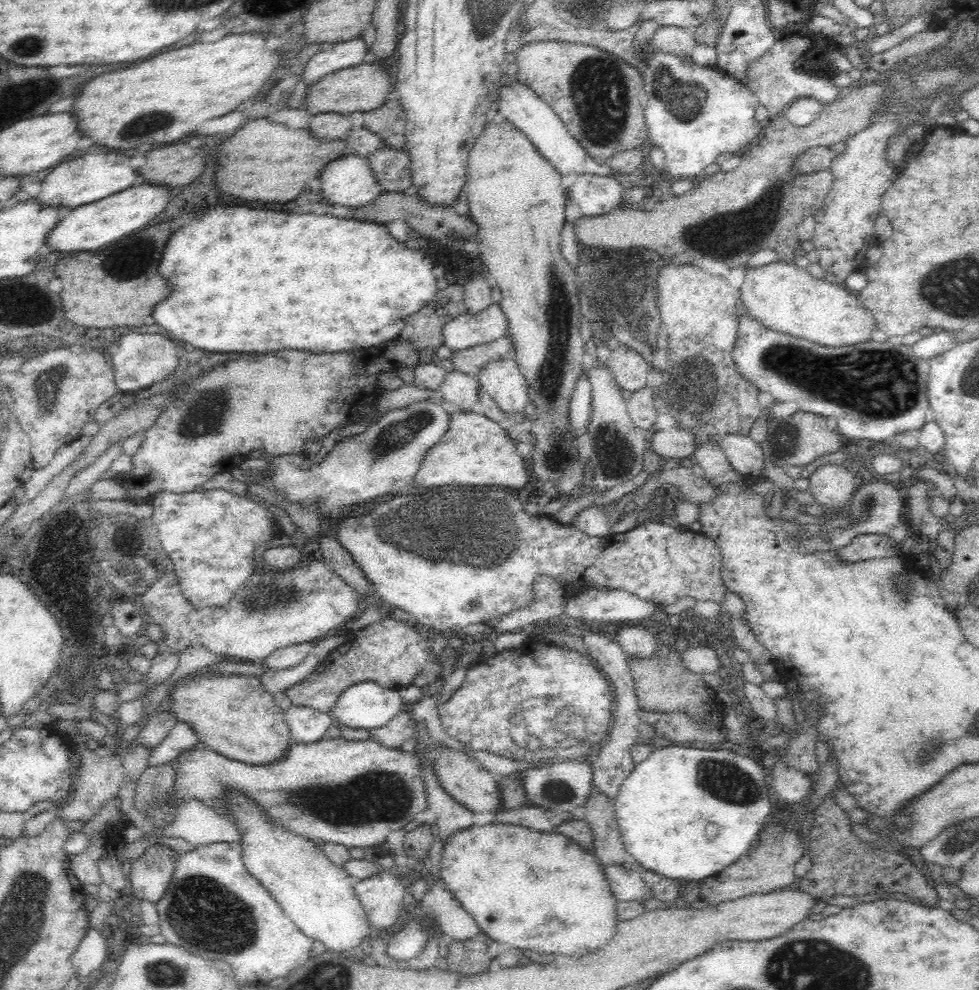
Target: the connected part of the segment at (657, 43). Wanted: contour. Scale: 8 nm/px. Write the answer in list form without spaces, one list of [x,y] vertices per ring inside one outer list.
[[[659,26],[654,32],[650,48],[672,53],[680,58],[690,58],[696,43],[690,29]]]

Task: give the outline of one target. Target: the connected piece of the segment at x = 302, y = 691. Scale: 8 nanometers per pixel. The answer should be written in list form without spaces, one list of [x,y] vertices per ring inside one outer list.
[[[390,618],[351,632],[346,643],[331,651],[327,660],[299,684],[286,691],[286,696],[294,705],[309,706],[322,713],[329,713],[340,694],[360,682],[373,681],[387,689],[398,689],[413,683],[425,664],[435,659],[432,642],[400,621]]]

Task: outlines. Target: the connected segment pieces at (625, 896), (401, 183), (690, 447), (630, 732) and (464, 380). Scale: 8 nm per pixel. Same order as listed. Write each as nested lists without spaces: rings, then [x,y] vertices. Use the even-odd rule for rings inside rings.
[[[602,865],[604,876],[617,902],[646,901],[653,898],[642,873],[621,865]]]
[[[388,146],[367,157],[372,175],[384,192],[403,193],[412,186],[411,159],[407,151],[396,151]]]
[[[666,405],[665,411],[657,410],[657,420],[653,425],[656,432],[652,435],[651,443],[648,445],[648,449],[652,450],[656,454],[667,459],[682,459],[689,461],[691,454],[694,452],[696,445],[705,441],[706,435],[696,435],[691,431],[684,430],[676,427],[676,420],[668,414],[668,408]]]
[[[588,630],[586,635],[583,635],[584,645],[588,649],[589,657],[598,666],[598,669],[604,678],[614,684],[614,701],[616,702],[616,712],[614,712],[614,725],[609,732],[607,741],[605,741],[592,758],[593,767],[593,784],[598,786],[599,792],[606,797],[615,800],[620,792],[623,780],[628,778],[628,775],[635,767],[631,758],[631,751],[640,740],[639,731],[642,725],[640,717],[638,717],[638,697],[635,693],[635,685],[633,675],[628,666],[629,657],[624,653],[624,650],[619,646],[618,642],[610,636],[604,634],[596,634],[592,630]]]
[[[457,370],[447,372],[442,384],[437,388],[449,408],[482,415],[478,389],[480,386],[476,377]]]

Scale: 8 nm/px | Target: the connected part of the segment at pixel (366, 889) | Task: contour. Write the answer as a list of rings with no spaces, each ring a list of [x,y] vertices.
[[[387,870],[355,881],[355,894],[366,911],[370,930],[385,933],[398,920],[404,889],[403,880]]]

